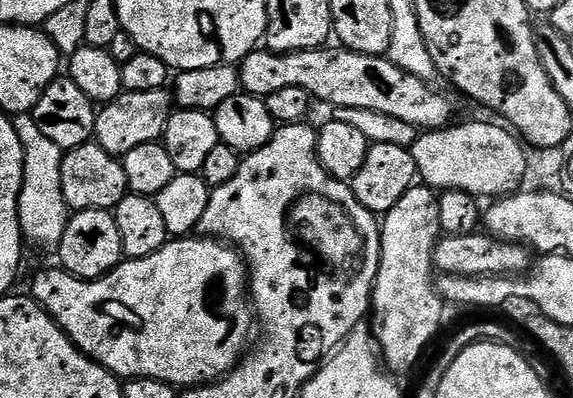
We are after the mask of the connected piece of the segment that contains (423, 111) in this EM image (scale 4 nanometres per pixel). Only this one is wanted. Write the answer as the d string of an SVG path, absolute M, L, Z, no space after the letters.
M325 45L314 51L287 51L284 55L267 49L251 51L238 64L240 86L243 94L267 97L270 93L278 93L278 89L306 89L313 100L329 103L332 109L345 107L359 111L373 111L386 117L394 117L398 121L406 121L417 129L446 128L453 122L452 103L440 91L432 88L433 84L426 79L414 77L414 73L406 73L406 69L398 69L383 55L367 55L339 45Z

